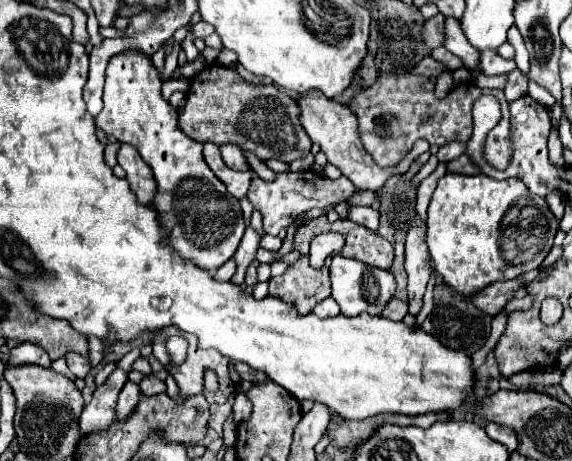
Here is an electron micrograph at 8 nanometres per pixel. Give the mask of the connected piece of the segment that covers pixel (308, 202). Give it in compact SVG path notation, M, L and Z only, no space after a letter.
M300 171L300 173L276 173L274 181L264 181L258 175L252 175L252 183L248 189L248 199L262 213L264 219L264 231L268 235L278 235L280 229L288 227L298 215L310 211L310 209L328 209L334 201L346 201L348 195L352 195L356 187L346 177L340 177L336 181L328 177L320 177L314 171Z

